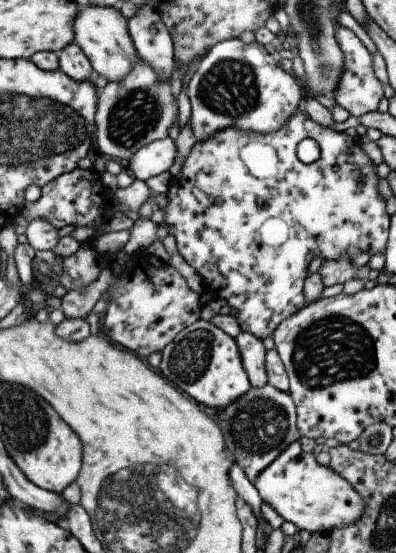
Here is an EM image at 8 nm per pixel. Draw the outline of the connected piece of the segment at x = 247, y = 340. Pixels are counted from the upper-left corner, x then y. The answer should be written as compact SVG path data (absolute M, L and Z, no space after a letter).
M243 331L235 338L235 341L250 385L254 388L262 388L268 383L266 349L262 341L252 333Z

